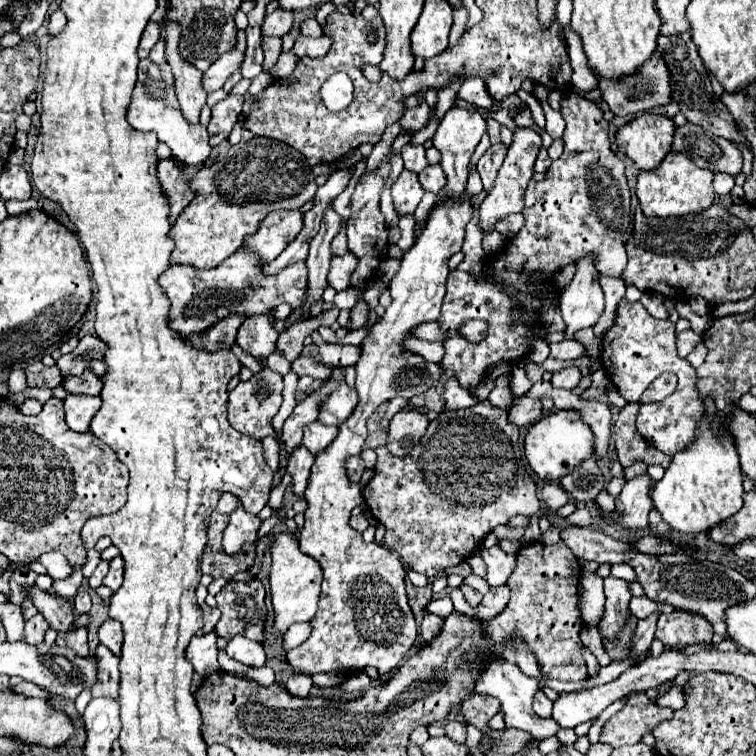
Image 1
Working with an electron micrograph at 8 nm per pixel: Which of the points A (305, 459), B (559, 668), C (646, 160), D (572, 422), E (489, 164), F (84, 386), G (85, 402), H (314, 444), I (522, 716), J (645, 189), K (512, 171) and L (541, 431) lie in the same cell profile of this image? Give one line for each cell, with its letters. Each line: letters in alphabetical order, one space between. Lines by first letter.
A
B
C
D L
E
F
G
H
I
J
K

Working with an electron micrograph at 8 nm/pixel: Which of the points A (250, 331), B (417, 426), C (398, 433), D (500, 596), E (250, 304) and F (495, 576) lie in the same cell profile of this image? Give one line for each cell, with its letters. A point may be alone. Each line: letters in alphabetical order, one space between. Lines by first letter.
A
B C
D
E
F

